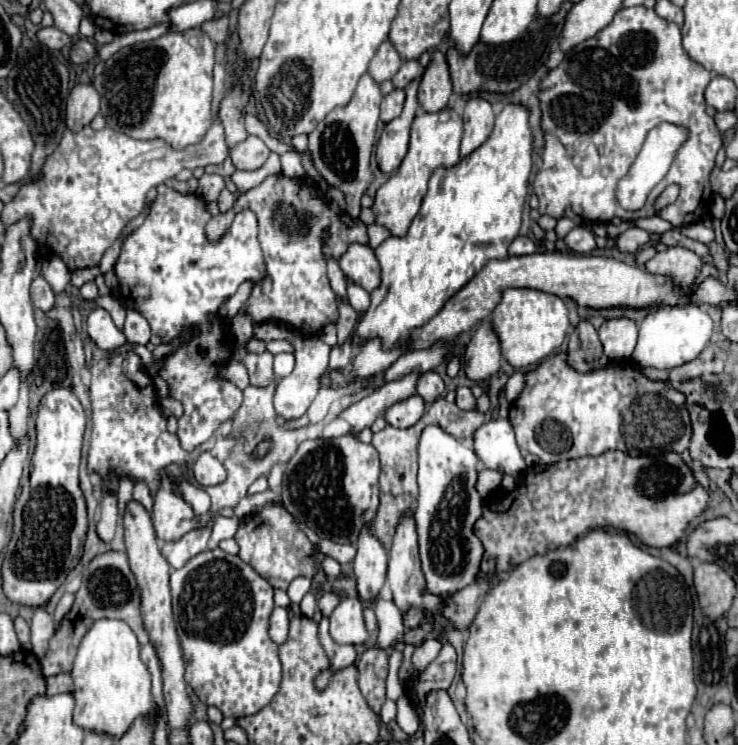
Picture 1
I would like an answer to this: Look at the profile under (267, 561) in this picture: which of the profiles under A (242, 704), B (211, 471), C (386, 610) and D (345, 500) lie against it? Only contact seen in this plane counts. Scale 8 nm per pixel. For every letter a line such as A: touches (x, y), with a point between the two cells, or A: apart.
A: touches (256, 572)
B: apart
C: apart
D: touches (287, 511)

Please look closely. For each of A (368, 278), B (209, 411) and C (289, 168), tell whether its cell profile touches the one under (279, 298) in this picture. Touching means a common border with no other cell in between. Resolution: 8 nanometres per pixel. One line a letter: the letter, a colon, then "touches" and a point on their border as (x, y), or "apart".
A: touches (349, 243)
B: touches (258, 236)
C: touches (291, 178)

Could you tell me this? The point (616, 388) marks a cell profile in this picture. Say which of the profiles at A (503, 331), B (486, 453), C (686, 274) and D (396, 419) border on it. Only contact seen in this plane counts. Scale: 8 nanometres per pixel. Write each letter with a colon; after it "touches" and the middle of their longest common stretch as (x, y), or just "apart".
A: touches (542, 360)
B: touches (515, 437)
C: apart
D: apart

